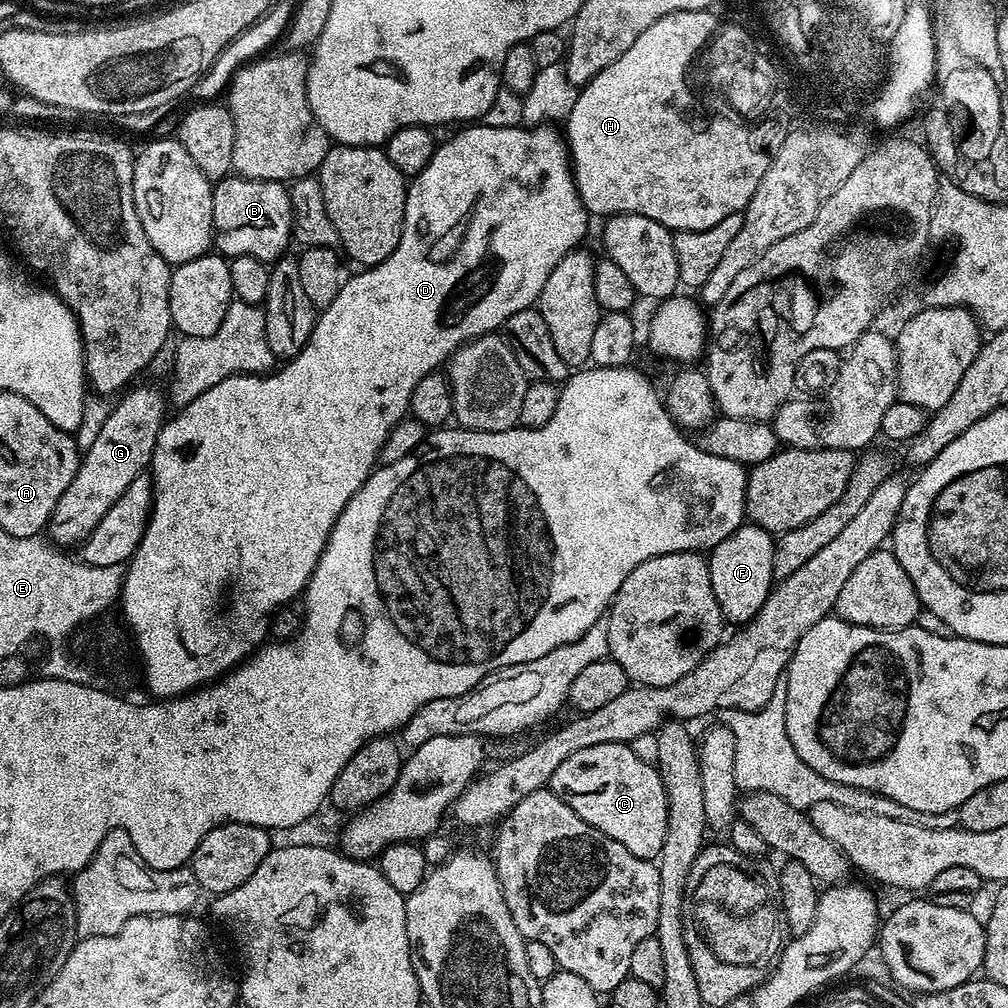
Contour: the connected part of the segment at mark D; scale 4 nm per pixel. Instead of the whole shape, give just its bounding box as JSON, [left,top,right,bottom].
[120,122,590,698]

